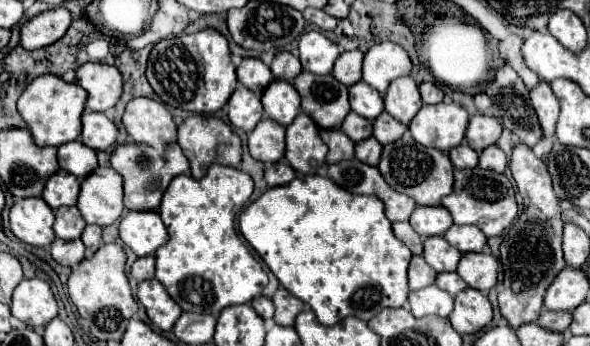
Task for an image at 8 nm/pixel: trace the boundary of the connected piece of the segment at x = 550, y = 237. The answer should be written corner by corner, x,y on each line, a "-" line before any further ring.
519,143
513,149
509,167
523,197
523,211
513,221
513,227
509,227
509,231
503,235
503,243
499,247
499,259
505,271
503,293
499,293
499,309
509,325
517,329
523,323
539,319
543,311
545,291
565,267
565,259
561,259
561,207
559,199
555,197
547,165
535,157
527,145

